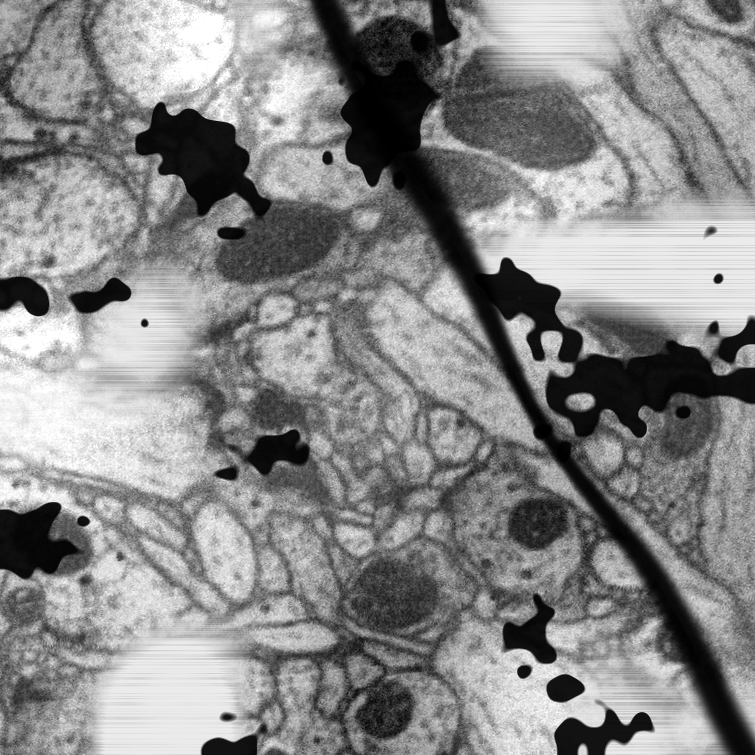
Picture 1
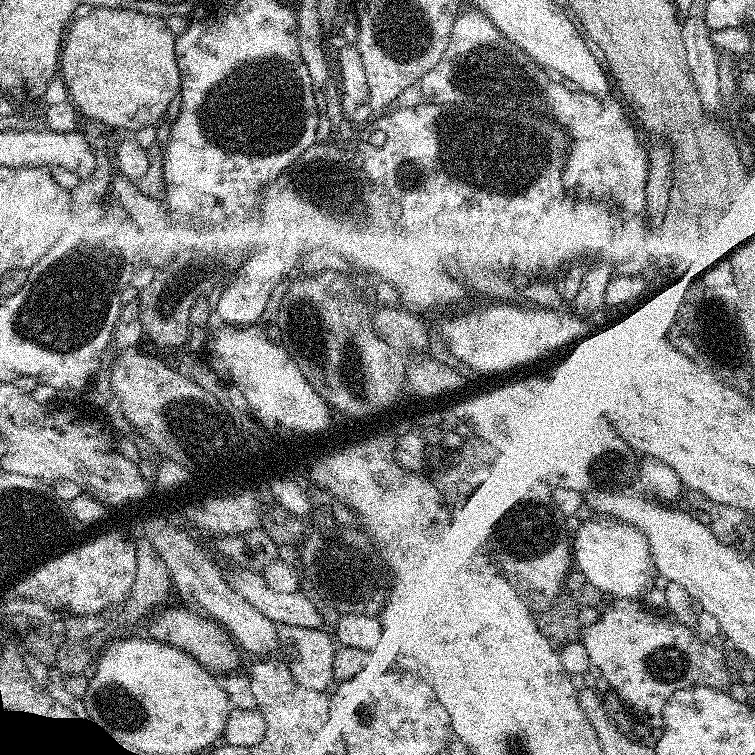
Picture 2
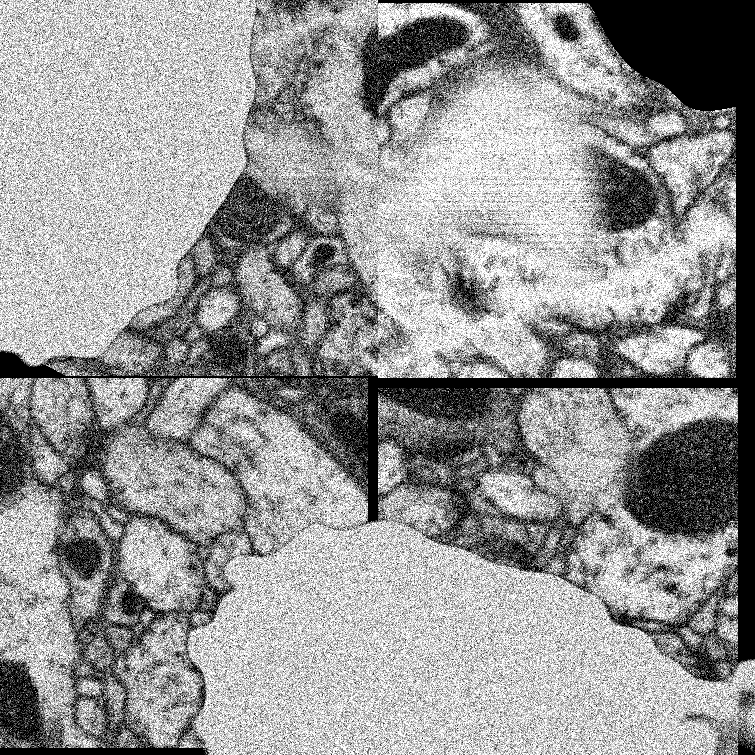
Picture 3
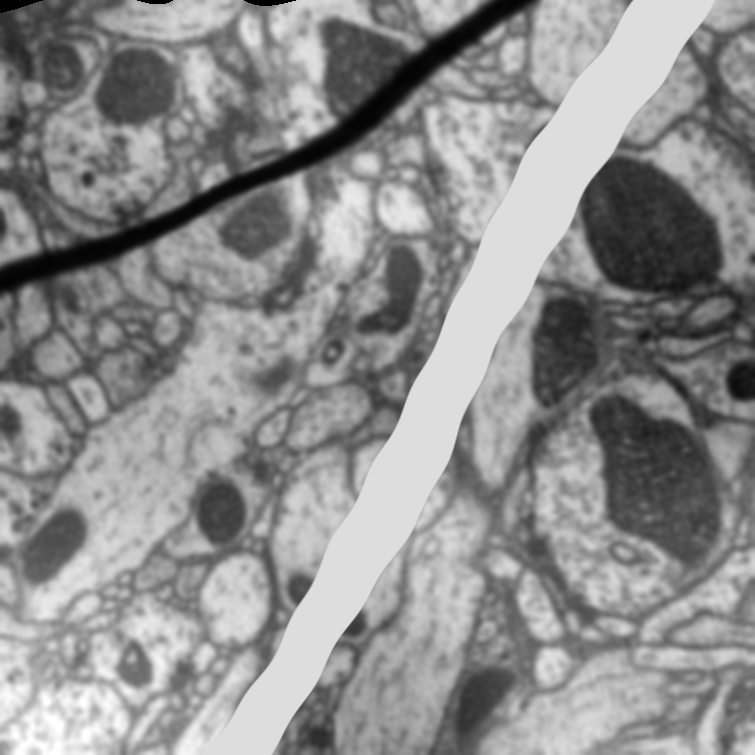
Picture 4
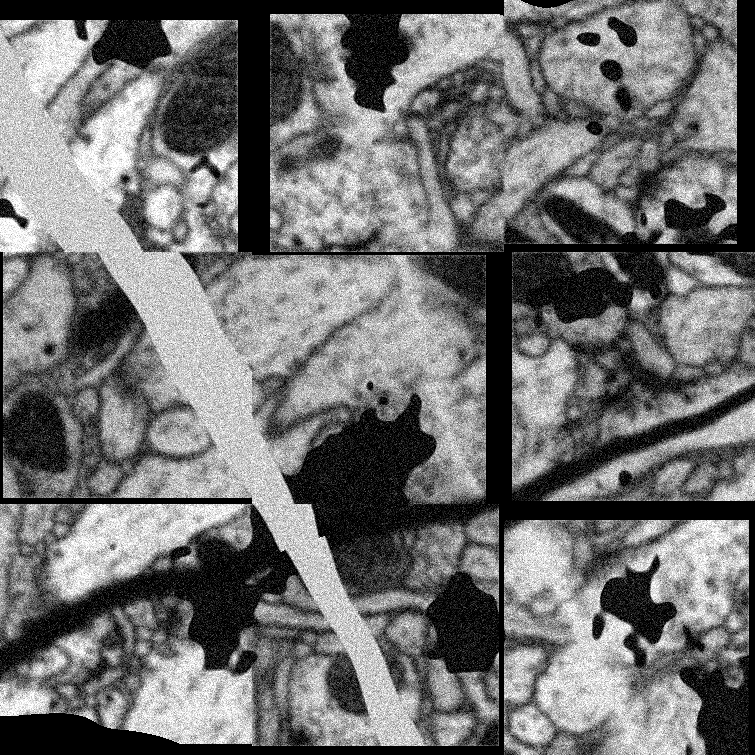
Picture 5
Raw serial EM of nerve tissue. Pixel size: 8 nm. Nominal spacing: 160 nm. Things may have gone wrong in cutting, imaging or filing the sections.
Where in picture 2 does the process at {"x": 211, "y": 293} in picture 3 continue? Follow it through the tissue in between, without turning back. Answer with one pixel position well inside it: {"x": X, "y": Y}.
{"x": 247, "y": 727}

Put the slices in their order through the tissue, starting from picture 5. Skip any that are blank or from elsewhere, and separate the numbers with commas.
5, 1, 2, 4, 3

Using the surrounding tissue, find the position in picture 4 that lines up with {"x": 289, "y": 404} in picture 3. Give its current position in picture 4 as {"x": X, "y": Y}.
{"x": 478, "y": 648}

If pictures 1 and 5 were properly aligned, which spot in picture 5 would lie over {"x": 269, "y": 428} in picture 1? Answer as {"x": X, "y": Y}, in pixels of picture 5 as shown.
{"x": 545, "y": 463}

